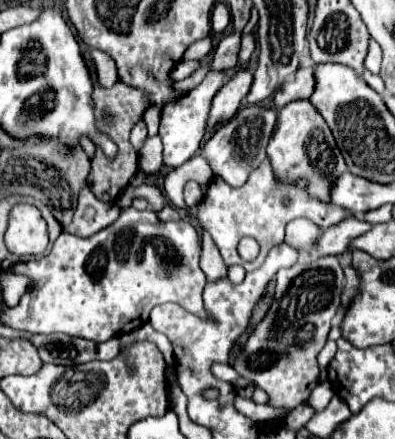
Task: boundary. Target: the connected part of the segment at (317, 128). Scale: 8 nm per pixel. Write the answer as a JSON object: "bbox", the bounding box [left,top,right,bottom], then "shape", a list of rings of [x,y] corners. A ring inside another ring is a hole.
{"bbox":[267,99,347,201],"shape":[[[309,99],[291,101],[279,111],[273,137],[267,145],[267,155],[279,181],[289,183],[297,177],[305,177],[309,183],[309,193],[321,197],[323,201],[329,201],[329,181],[347,171],[347,165],[333,141],[325,119],[317,113]]]}

